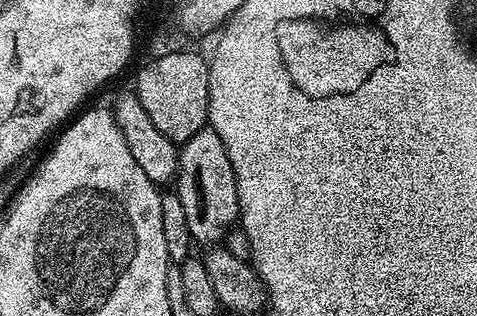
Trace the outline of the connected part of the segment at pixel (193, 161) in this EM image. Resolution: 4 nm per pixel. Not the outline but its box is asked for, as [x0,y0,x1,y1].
[175,127,241,247]

